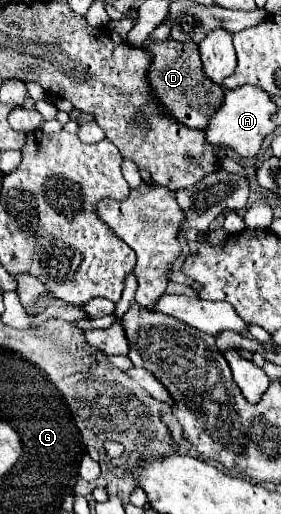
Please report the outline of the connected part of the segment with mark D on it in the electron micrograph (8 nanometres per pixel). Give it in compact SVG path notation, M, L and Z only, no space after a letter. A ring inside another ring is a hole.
M169 38L159 44L151 44L147 40L145 48L153 54L153 62L149 66L151 88L155 90L163 106L167 106L167 112L189 128L207 126L207 114L215 114L215 110L219 110L219 102L223 102L225 88L215 86L215 82L211 82L203 74L197 44L181 44Z

